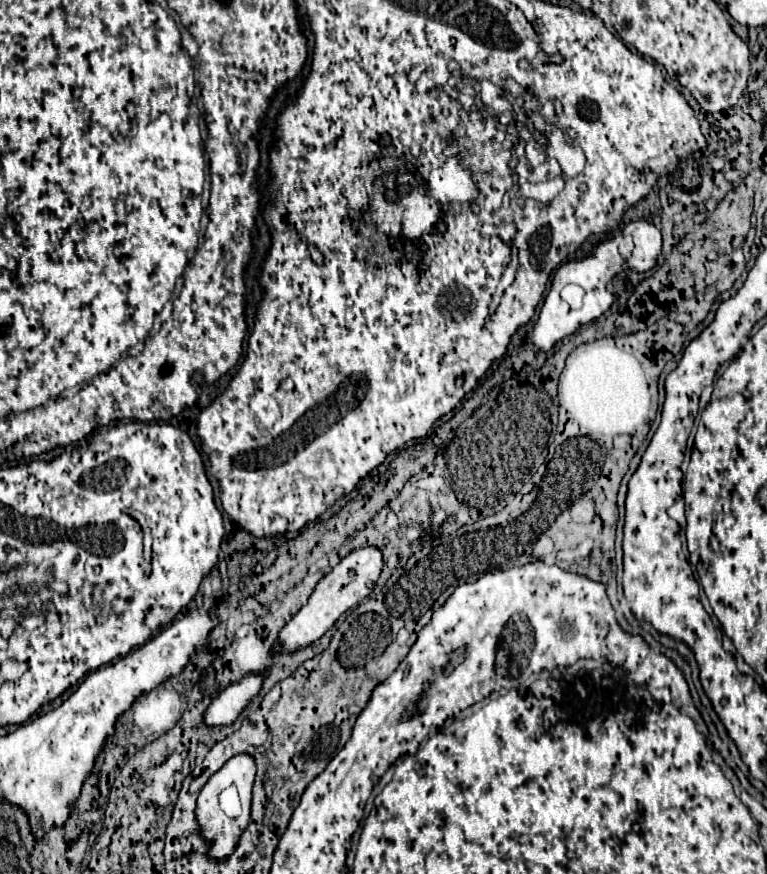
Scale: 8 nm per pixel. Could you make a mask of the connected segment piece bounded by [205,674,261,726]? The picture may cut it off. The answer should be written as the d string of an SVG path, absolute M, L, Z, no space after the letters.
M249 674L241 682L231 684L227 690L223 690L205 712L205 724L217 726L217 724L231 724L241 710L251 702L253 696L257 696L261 688L261 676Z

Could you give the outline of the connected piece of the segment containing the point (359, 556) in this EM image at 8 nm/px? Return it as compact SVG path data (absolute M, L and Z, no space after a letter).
M375 546L355 548L345 558L341 558L341 562L329 574L325 574L319 580L319 584L315 586L309 602L281 630L281 634L279 634L279 650L291 652L291 650L295 650L299 646L307 646L307 644L319 640L335 624L335 620L345 610L349 610L351 606L359 604L363 598L367 598L371 594L375 582L379 580L381 568L383 568L383 554Z

